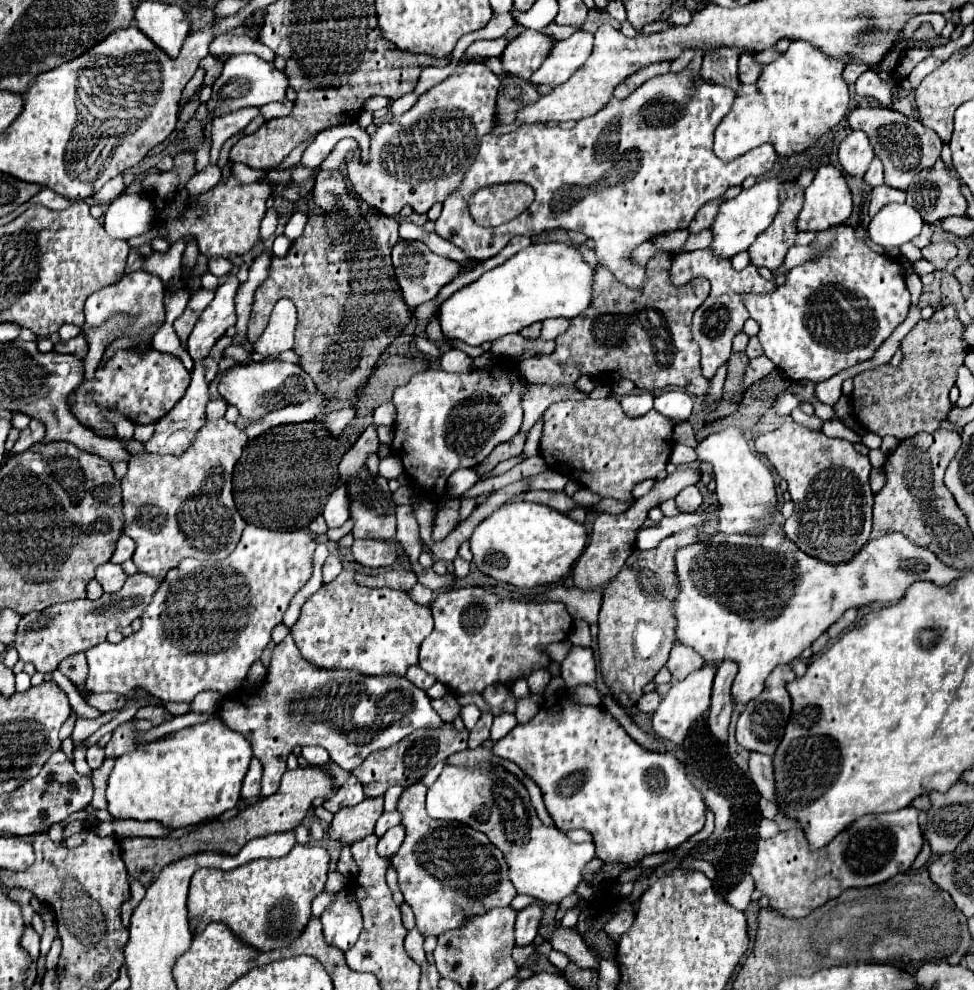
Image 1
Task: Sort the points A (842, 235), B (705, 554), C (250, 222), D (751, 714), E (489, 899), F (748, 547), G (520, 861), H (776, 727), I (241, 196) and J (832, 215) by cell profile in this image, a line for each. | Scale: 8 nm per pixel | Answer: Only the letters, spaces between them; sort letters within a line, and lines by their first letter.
A
B F
C I
D H
E
G
J

